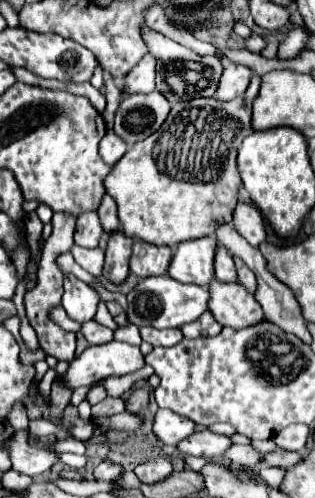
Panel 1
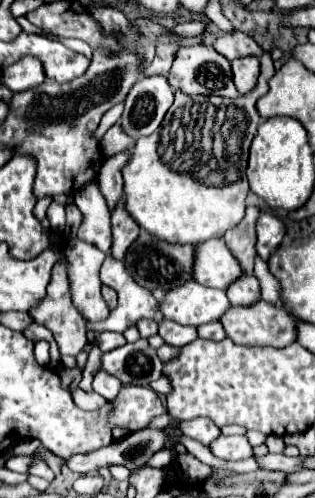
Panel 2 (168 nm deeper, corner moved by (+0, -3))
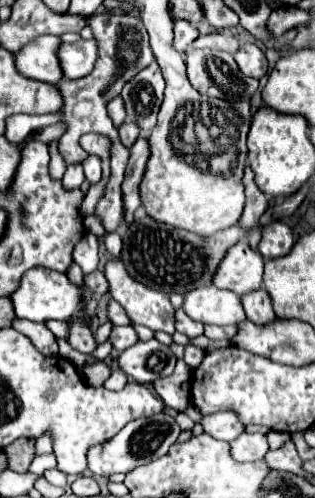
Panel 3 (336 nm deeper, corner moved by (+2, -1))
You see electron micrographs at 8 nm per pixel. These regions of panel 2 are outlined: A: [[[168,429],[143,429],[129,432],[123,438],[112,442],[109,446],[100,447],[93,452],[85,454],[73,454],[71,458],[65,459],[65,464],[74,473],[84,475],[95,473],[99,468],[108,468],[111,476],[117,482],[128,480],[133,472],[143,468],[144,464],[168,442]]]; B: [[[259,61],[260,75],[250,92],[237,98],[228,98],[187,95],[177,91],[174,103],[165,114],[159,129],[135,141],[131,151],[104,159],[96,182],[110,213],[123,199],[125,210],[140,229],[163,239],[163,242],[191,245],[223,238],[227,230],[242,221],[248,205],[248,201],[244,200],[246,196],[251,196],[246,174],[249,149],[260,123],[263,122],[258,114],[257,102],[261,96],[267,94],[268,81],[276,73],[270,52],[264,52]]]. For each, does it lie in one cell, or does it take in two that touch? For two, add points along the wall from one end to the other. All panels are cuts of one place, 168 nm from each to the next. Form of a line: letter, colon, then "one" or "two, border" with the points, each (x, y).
A: two, border (106, 467), (109, 464), (118, 463), (125, 465), (133, 471)
B: two, border (128, 152), (128, 159), (120, 171), (123, 198)

